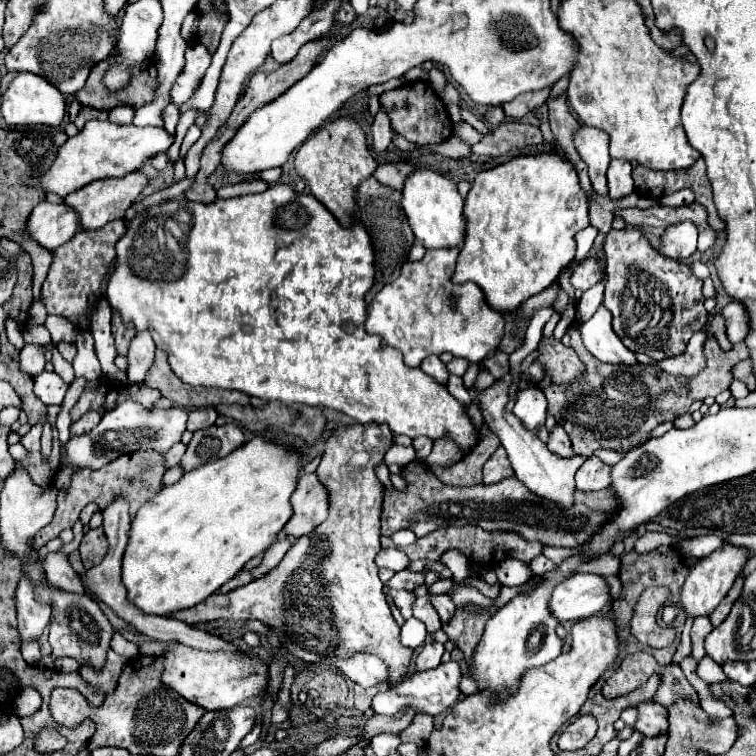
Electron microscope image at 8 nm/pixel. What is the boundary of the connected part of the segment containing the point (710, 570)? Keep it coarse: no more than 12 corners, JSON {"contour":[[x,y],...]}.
{"contour":[[731,543],[691,567],[679,605],[711,615],[749,561]]}

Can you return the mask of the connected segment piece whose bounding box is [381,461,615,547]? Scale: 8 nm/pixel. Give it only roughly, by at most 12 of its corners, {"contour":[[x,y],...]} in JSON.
{"contour":[[425,463],[387,491],[381,535],[449,525],[579,547],[611,517],[611,489],[569,509],[507,477],[451,487]]}

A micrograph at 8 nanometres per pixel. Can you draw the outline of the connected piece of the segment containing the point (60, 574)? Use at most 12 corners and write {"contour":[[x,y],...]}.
{"contour":[[49,553],[43,573],[49,585],[65,593],[85,595],[79,575],[65,553]]}

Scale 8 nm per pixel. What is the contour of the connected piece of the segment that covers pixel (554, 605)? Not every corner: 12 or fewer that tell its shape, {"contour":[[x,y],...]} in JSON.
{"contour":[[577,573],[557,585],[559,621],[585,619],[611,605],[605,577]]}

